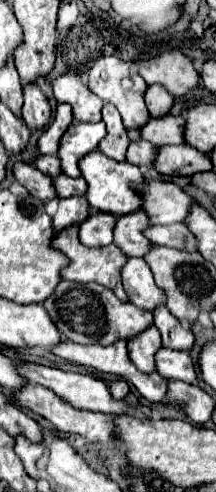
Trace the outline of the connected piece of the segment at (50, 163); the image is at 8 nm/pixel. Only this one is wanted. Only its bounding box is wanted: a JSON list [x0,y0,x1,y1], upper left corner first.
[33,154,61,178]

